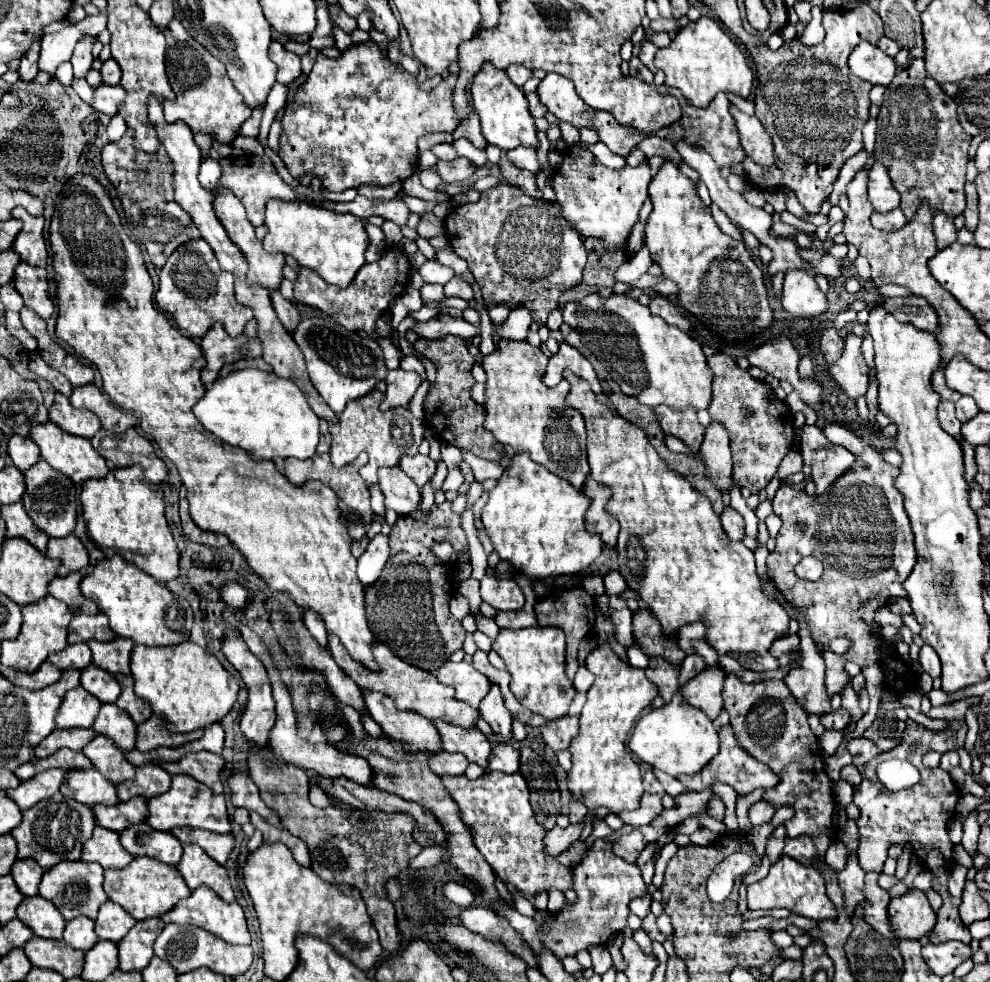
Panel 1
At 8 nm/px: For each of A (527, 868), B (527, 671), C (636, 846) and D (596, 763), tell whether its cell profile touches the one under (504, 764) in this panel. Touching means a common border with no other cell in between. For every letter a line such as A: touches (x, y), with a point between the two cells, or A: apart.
A: touches (502, 771)
B: apart
C: apart
D: apart

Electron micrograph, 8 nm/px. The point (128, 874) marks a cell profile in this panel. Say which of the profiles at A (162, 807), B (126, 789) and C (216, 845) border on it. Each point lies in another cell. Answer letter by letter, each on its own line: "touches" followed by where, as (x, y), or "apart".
A: apart
B: apart
C: apart

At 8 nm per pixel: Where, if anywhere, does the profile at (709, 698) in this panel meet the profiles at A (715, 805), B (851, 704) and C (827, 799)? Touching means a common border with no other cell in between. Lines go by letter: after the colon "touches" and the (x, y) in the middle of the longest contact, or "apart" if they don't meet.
A: apart
B: apart
C: touches (721, 691)

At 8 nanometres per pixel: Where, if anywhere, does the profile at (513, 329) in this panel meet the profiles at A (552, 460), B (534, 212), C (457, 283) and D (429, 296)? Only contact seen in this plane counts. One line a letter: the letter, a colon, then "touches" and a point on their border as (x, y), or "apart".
A: touches (513, 338)
B: touches (526, 308)
C: apart
D: apart

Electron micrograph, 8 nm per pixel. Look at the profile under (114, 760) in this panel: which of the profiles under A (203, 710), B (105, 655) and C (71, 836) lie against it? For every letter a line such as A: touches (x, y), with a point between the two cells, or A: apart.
A: apart
B: apart
C: apart

